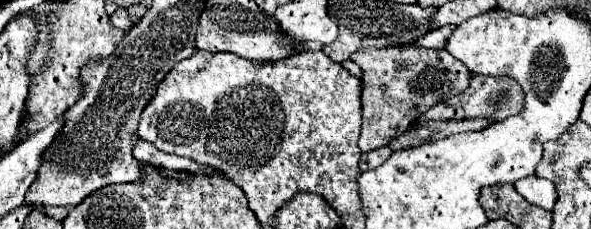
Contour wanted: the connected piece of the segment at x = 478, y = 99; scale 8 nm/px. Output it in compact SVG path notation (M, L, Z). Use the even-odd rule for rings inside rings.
M474 74L466 92L438 102L426 114L422 114L416 122L420 124L420 122L430 122L430 120L470 120L470 118L502 120L502 118L508 118L510 114L520 114L522 106L524 106L524 92L522 92L522 86L514 78L498 76L498 78L488 80L482 74Z

